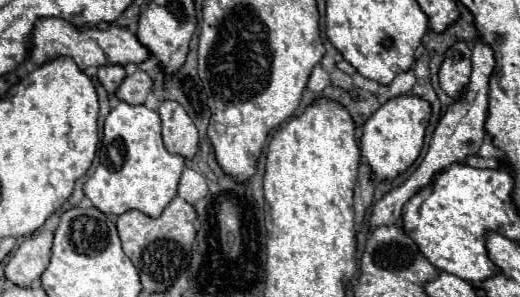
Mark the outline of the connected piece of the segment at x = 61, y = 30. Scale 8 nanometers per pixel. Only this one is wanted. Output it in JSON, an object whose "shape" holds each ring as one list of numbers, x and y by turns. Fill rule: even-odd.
{"shape":[[61,18,39,20,33,30,33,50,29,58,37,64,45,64,61,56,71,58,79,66,79,70,85,70,89,66,107,66,107,64,119,64,119,66,125,66,127,62,141,64,151,58,151,52,127,28,111,26,109,30,97,30,97,28,73,26]]}

